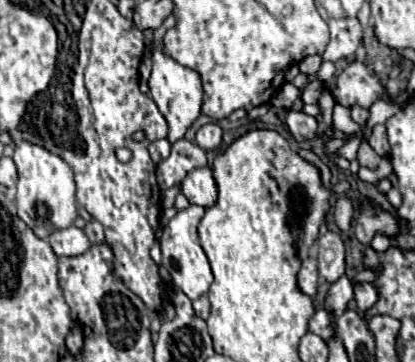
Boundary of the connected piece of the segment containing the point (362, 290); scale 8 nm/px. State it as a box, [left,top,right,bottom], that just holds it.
[355,283,379,313]

